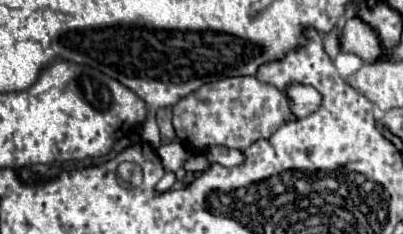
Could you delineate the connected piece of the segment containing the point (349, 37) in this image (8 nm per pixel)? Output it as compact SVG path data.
M358 17L346 21L340 43L342 43L342 51L354 53L362 57L364 61L376 61L382 57L382 49L380 49L376 31L370 25L366 25L364 21L360 21Z

